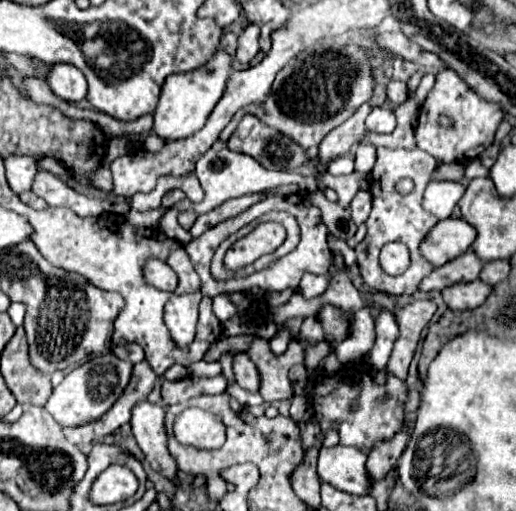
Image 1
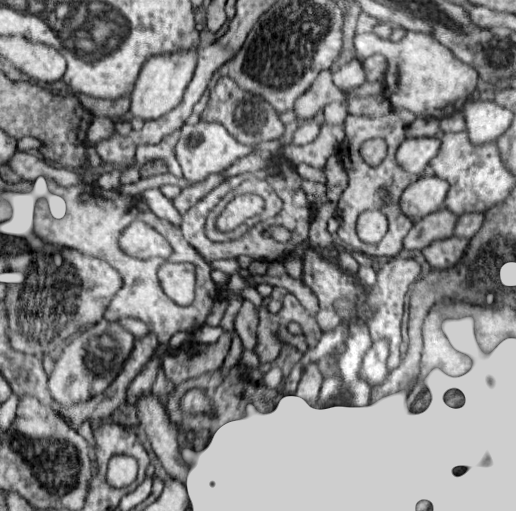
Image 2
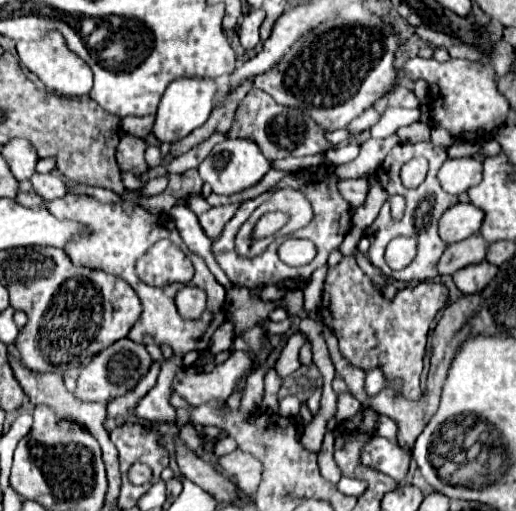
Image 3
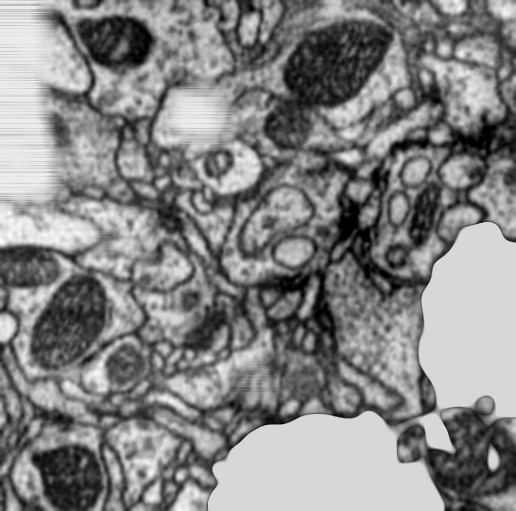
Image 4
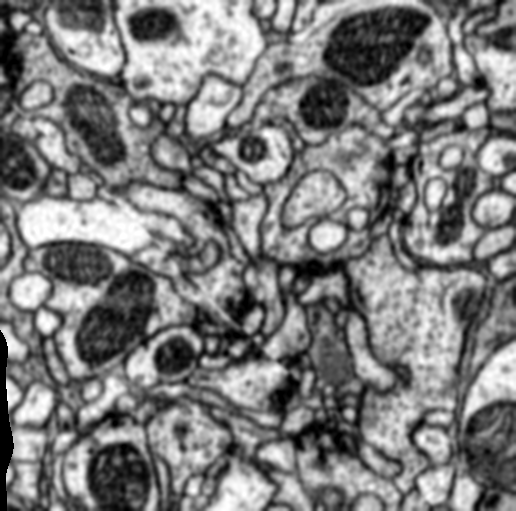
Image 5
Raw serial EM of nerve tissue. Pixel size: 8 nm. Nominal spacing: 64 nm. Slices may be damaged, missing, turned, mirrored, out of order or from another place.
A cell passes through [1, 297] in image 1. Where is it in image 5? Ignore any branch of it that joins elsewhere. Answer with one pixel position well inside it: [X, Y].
[30, 292]

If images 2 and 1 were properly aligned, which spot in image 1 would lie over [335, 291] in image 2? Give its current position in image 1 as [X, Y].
[343, 334]

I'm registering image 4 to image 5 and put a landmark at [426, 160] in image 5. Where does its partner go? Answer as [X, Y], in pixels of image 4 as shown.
[391, 174]

